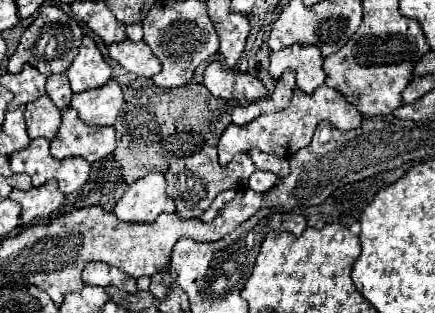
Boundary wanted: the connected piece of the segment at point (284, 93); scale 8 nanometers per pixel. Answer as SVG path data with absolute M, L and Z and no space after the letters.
M292 70L284 72L282 78L276 82L276 88L274 88L274 92L272 92L270 98L274 98L276 104L282 104L282 108L284 108L284 100L286 100L288 104L290 104L290 100L292 100L294 84L296 84L296 82L294 82L294 72L292 72Z

